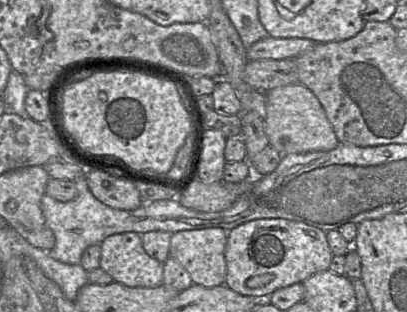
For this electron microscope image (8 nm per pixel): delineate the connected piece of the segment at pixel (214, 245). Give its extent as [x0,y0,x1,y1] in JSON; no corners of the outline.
[169,228,227,288]

